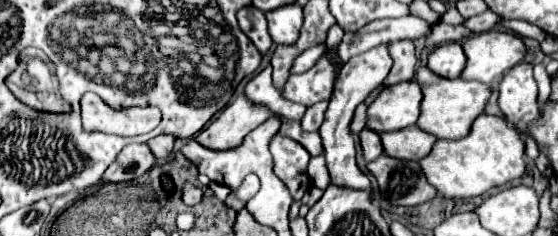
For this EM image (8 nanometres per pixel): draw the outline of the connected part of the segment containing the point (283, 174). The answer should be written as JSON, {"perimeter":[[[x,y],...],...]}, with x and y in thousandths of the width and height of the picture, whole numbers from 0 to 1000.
{"perimeter":[[[495,568],[491,593],[484,602],[484,644],[491,669],[495,746],[513,780],[523,839],[538,856],[556,797],[556,754],[552,754],[556,653],[545,636],[545,619],[502,568]]]}

